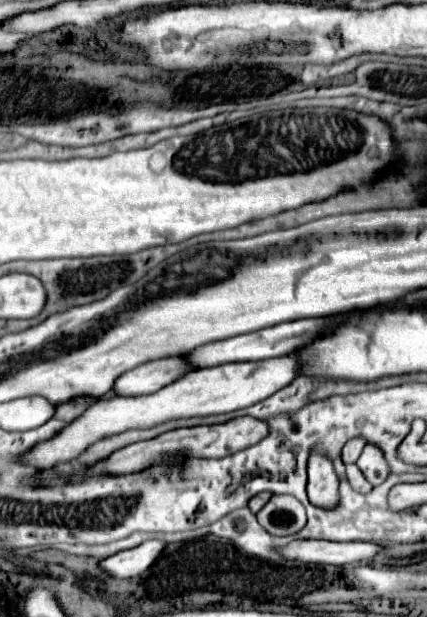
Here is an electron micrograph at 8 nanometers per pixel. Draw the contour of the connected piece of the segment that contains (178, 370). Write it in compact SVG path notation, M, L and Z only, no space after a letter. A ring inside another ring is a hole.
M184 355L154 359L120 375L114 383L114 391L118 395L150 395L190 371L194 371L194 367L186 361Z

